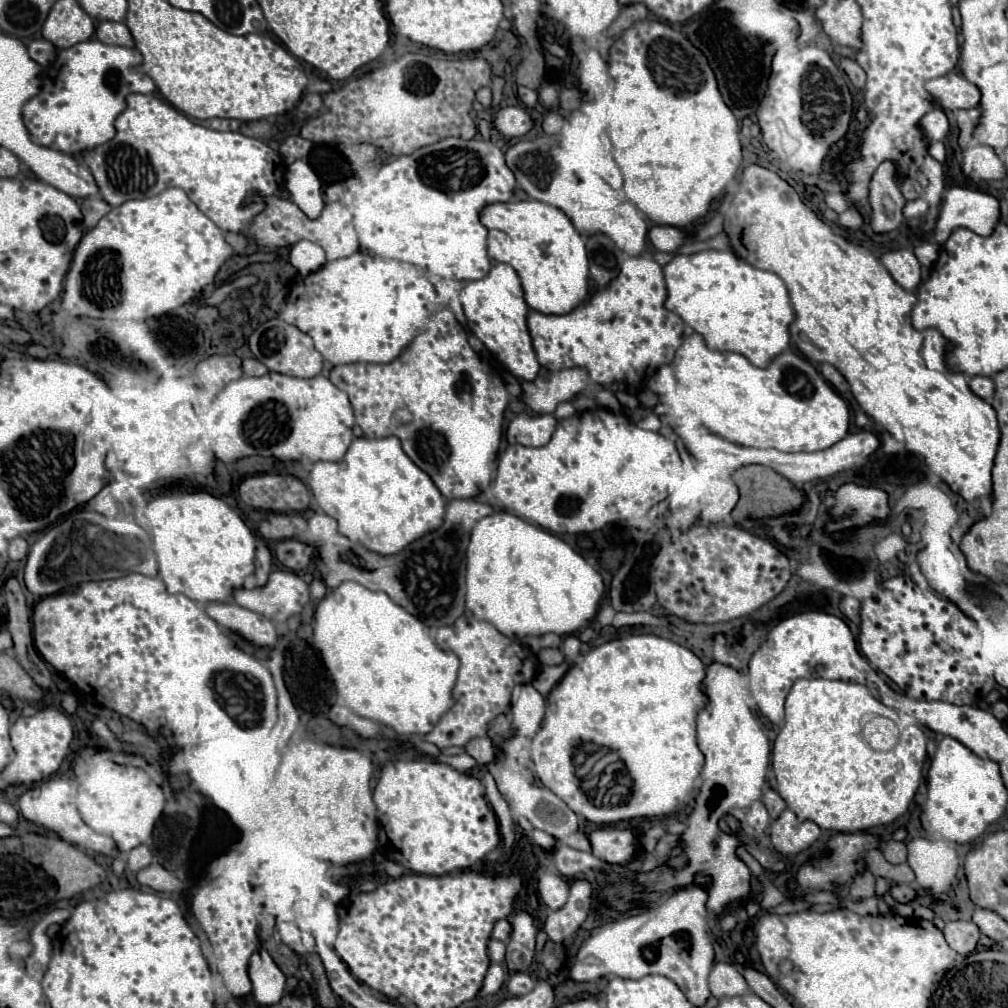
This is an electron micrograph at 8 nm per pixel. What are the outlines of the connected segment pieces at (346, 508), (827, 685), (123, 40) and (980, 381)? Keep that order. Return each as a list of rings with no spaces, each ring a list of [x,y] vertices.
[[[397,437],[353,439],[341,463],[317,461],[307,477],[307,485],[323,513],[337,519],[341,535],[381,555],[399,553],[411,541],[435,531],[445,515],[445,499],[439,489],[407,457]]]
[[[797,679],[785,701],[785,725],[772,744],[771,767],[777,780],[777,793],[797,815],[799,821],[813,821],[825,831],[867,831],[901,817],[913,801],[921,769],[925,763],[927,737],[917,725],[901,731],[901,739],[893,751],[875,751],[861,739],[861,717],[875,713],[897,721],[897,711],[877,701],[865,685],[829,679]]]
[[[101,21],[95,29],[95,37],[101,43],[109,43],[109,45],[123,45],[123,47],[133,47],[133,39],[131,33],[127,29],[125,23],[115,23],[115,21]]]
[[[971,377],[969,387],[977,397],[981,397],[985,401],[989,401],[993,397],[993,391],[995,391],[995,385],[989,377]]]

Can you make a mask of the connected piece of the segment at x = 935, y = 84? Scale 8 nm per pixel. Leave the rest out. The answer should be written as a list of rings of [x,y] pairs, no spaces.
[[[947,73],[941,77],[929,79],[925,83],[925,89],[943,111],[971,109],[971,107],[977,107],[981,99],[979,89],[957,73]]]

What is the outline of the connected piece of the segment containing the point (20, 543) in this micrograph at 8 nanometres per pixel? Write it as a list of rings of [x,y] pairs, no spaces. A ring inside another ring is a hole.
[[[15,537],[11,543],[9,543],[9,557],[13,561],[21,561],[27,557],[27,551],[29,551],[29,545],[23,537]]]

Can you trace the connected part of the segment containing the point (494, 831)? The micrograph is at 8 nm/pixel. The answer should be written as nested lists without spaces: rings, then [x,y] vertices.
[[[391,761],[383,767],[381,775],[379,775],[379,781],[377,781],[377,787],[373,789],[373,801],[377,805],[377,817],[379,817],[379,825],[387,829],[387,837],[389,841],[401,851],[403,855],[403,867],[409,869],[409,871],[415,871],[415,873],[423,873],[423,875],[447,875],[447,873],[453,873],[453,871],[463,871],[463,869],[473,869],[477,861],[481,861],[491,849],[497,847],[499,843],[499,827],[497,827],[497,819],[495,819],[495,811],[491,809],[487,797],[485,797],[485,787],[483,783],[473,777],[473,775],[467,775],[467,773],[461,773],[461,771],[455,771],[453,767],[449,767],[447,763],[429,763],[429,761]]]

